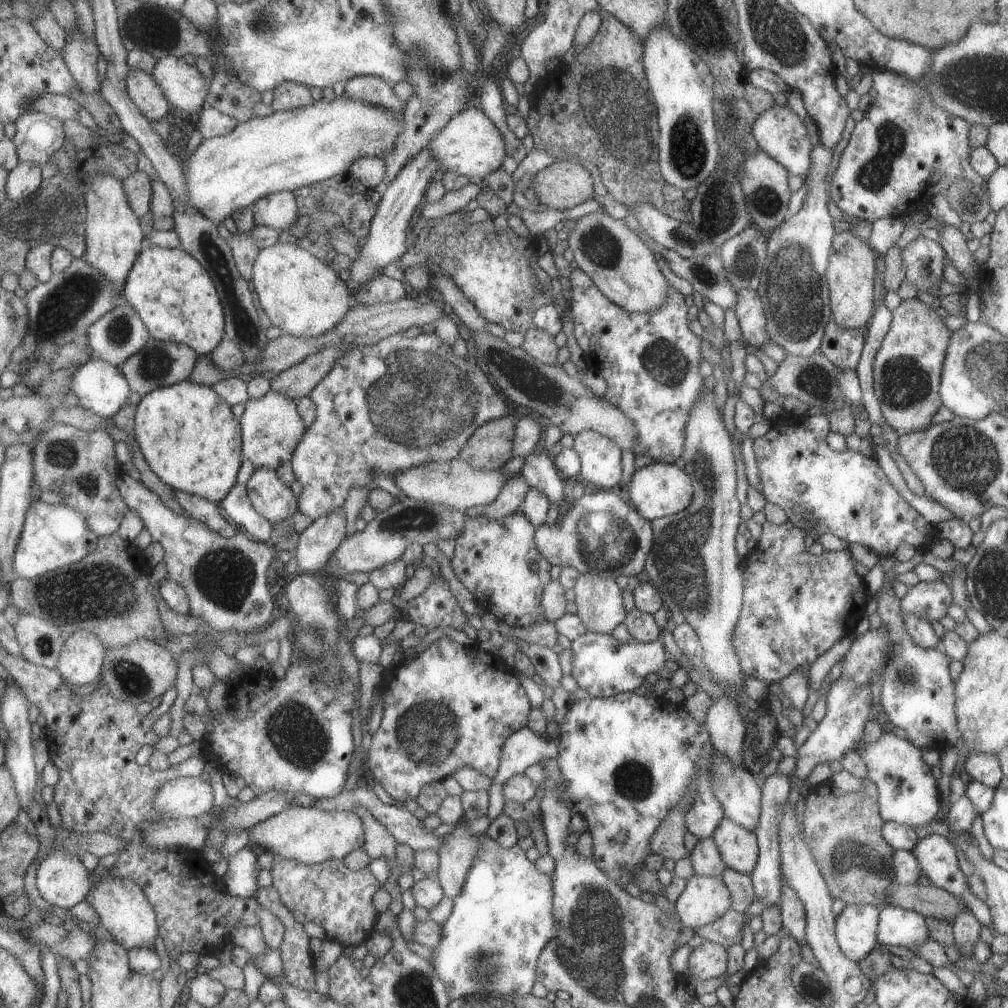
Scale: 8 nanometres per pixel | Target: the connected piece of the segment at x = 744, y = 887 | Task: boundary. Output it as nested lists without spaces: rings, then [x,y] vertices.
[[[726,867],[721,872],[720,879],[723,882],[723,886],[729,890],[729,896],[731,896],[730,909],[741,914],[744,922],[748,919],[748,917],[745,917],[747,908],[754,898],[753,886],[749,874],[741,874]]]

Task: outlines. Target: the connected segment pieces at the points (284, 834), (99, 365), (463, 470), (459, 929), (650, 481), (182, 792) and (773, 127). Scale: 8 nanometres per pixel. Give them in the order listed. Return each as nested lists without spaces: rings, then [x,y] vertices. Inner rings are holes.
[[[293,806],[251,829],[249,843],[262,846],[273,856],[279,854],[283,858],[311,865],[327,860],[343,860],[353,850],[363,849],[365,836],[365,822],[353,811],[327,812],[313,806]]]
[[[94,357],[71,380],[71,392],[80,399],[80,407],[93,410],[103,418],[113,419],[132,394],[121,366]]]
[[[461,460],[433,461],[427,465],[419,465],[417,468],[407,470],[405,474],[399,474],[393,482],[408,498],[423,500],[434,504],[443,504],[460,510],[471,510],[477,506],[491,505],[501,494],[503,486],[513,478],[515,474],[503,474],[501,470],[486,470],[475,468]]]
[[[489,834],[481,835],[481,850],[477,852],[470,876],[462,894],[454,903],[452,913],[443,924],[441,946],[435,948],[431,964],[439,970],[443,982],[447,982],[450,1000],[467,998],[469,994],[479,997],[521,996],[531,994],[538,982],[538,963],[547,944],[559,934],[559,918],[555,918],[555,888],[551,874],[537,870],[534,862],[525,856],[521,846],[505,848]]]
[[[655,463],[633,472],[627,483],[627,496],[638,514],[653,521],[685,510],[692,500],[691,480],[674,463]]]
[[[198,777],[175,778],[167,782],[155,798],[155,810],[168,820],[199,818],[214,808],[213,786]]]
[[[774,103],[763,114],[759,114],[757,120],[753,122],[751,134],[753,134],[752,138],[757,143],[759,150],[783,166],[789,175],[803,178],[807,174],[807,170],[811,166],[812,145],[809,143],[809,136],[807,136],[804,123],[799,120],[789,106],[777,106]]]

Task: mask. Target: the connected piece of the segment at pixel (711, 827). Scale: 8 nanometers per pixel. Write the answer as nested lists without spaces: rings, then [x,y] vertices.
[[[704,770],[697,774],[697,782],[697,796],[685,810],[685,829],[694,835],[696,840],[703,840],[712,836],[725,814],[721,804],[713,796],[711,780]]]

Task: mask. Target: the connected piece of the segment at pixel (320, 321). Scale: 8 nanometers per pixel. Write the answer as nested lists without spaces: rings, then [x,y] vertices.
[[[295,244],[263,248],[255,260],[253,286],[272,325],[292,336],[321,336],[334,330],[358,301],[335,268]]]

